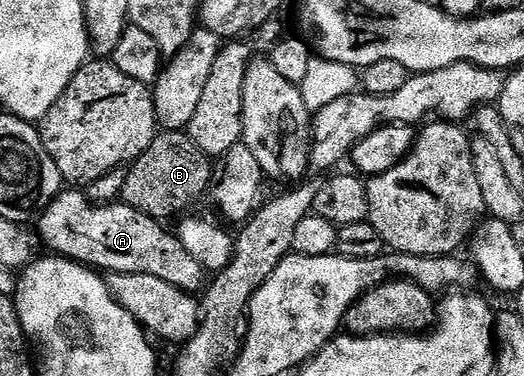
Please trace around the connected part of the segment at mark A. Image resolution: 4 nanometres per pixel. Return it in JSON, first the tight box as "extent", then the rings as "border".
{"extent":[36,190,204,294],"border":[[[63,190],[50,203],[36,221],[36,236],[39,241],[47,244],[51,253],[64,256],[68,260],[75,260],[78,264],[85,264],[87,268],[97,270],[102,274],[152,274],[152,278],[160,278],[164,282],[172,282],[180,290],[191,294],[203,291],[204,269],[188,254],[184,246],[178,241],[173,231],[165,232],[163,225],[154,217],[136,210],[132,206],[121,202],[113,204],[95,204],[85,191]]]}

